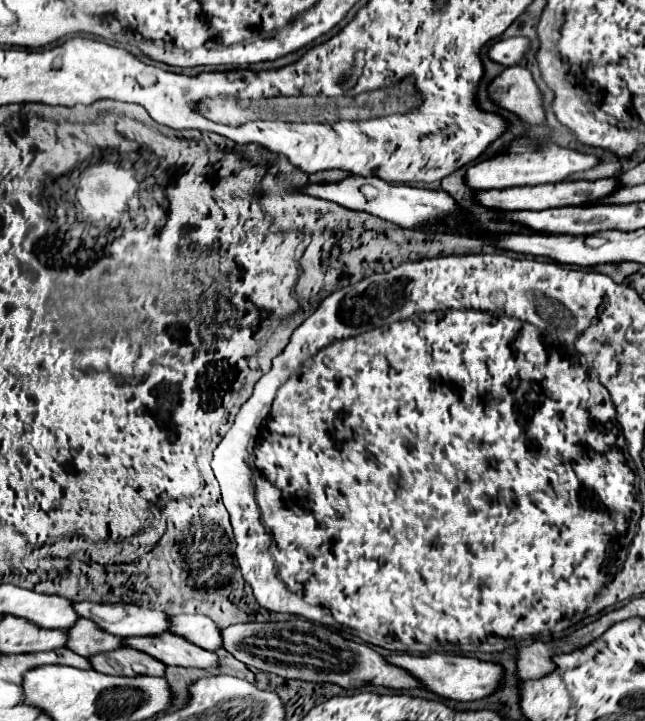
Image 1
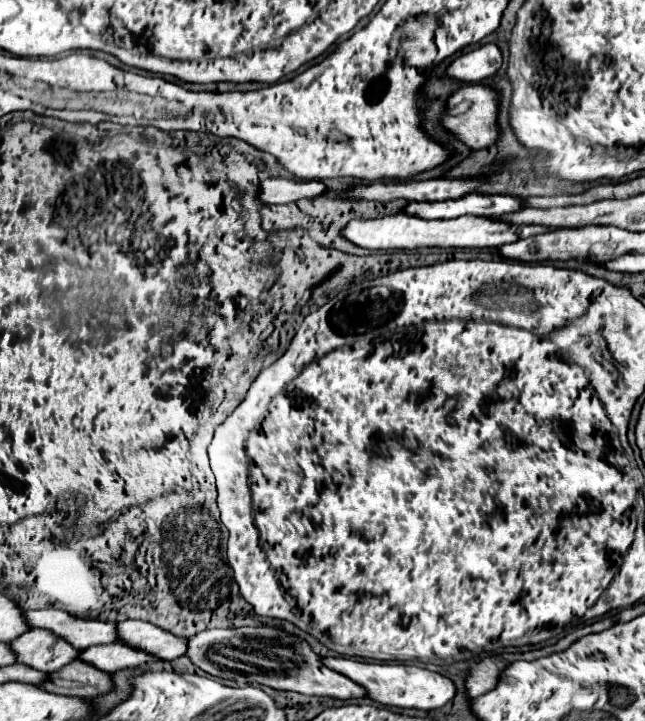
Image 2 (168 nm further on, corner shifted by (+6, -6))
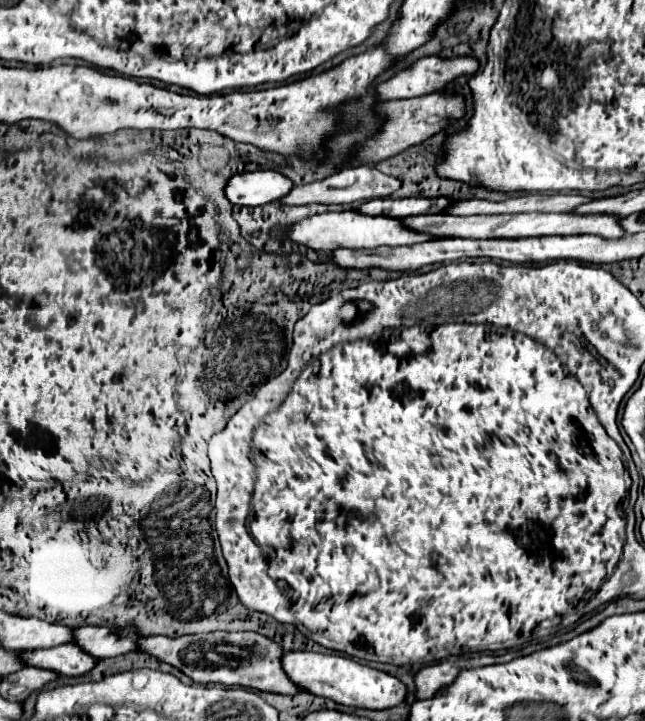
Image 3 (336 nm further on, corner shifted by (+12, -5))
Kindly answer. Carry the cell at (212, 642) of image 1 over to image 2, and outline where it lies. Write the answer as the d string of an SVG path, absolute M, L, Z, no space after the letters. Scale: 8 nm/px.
M124 620L116 624L118 642L128 644L134 650L142 650L160 660L174 660L184 656L186 638L172 636L170 632L144 622L144 620Z

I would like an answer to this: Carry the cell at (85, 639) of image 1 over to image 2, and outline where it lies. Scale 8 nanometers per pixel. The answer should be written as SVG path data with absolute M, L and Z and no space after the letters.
M38 628L24 632L22 636L18 636L18 640L12 640L10 648L14 648L16 662L46 674L56 672L78 656L78 650L68 642L56 638L48 630Z

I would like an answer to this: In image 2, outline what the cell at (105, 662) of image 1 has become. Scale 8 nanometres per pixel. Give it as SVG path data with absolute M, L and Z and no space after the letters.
M74 660L66 664L66 668L60 668L54 674L48 674L50 680L44 680L40 684L42 690L64 694L64 696L98 696L110 690L112 680L110 674L96 670L90 664L84 664L80 660Z

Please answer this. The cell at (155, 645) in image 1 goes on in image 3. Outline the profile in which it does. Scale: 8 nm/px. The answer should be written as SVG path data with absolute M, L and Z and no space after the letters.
M66 643L66 645L60 645L60 647L52 647L52 649L26 651L24 661L32 667L52 669L52 671L56 671L60 675L68 675L68 677L86 675L98 663L84 649L76 647L76 643L72 643L72 645Z

